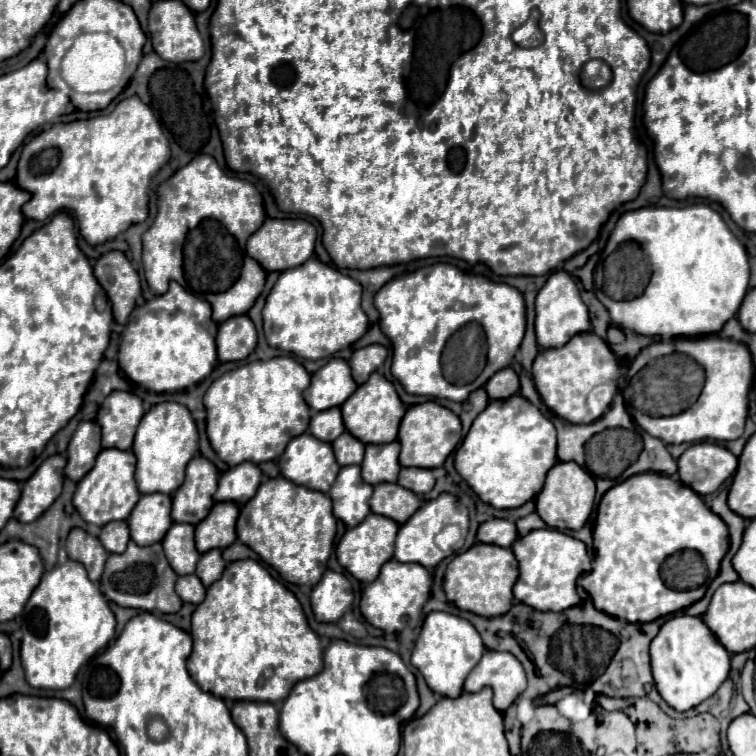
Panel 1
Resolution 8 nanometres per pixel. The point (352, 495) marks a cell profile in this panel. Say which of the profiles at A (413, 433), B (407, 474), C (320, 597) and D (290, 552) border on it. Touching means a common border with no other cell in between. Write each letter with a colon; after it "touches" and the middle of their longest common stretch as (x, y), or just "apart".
A: apart
B: apart
C: apart
D: touches (332, 505)

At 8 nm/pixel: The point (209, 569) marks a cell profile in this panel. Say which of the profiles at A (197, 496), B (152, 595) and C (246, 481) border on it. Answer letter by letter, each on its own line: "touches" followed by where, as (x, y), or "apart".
A: apart
B: apart
C: apart

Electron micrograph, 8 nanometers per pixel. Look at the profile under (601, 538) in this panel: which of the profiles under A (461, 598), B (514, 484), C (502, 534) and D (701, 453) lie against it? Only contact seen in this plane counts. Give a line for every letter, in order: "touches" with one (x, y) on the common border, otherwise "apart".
A: apart
B: apart
C: apart
D: touches (689, 486)

